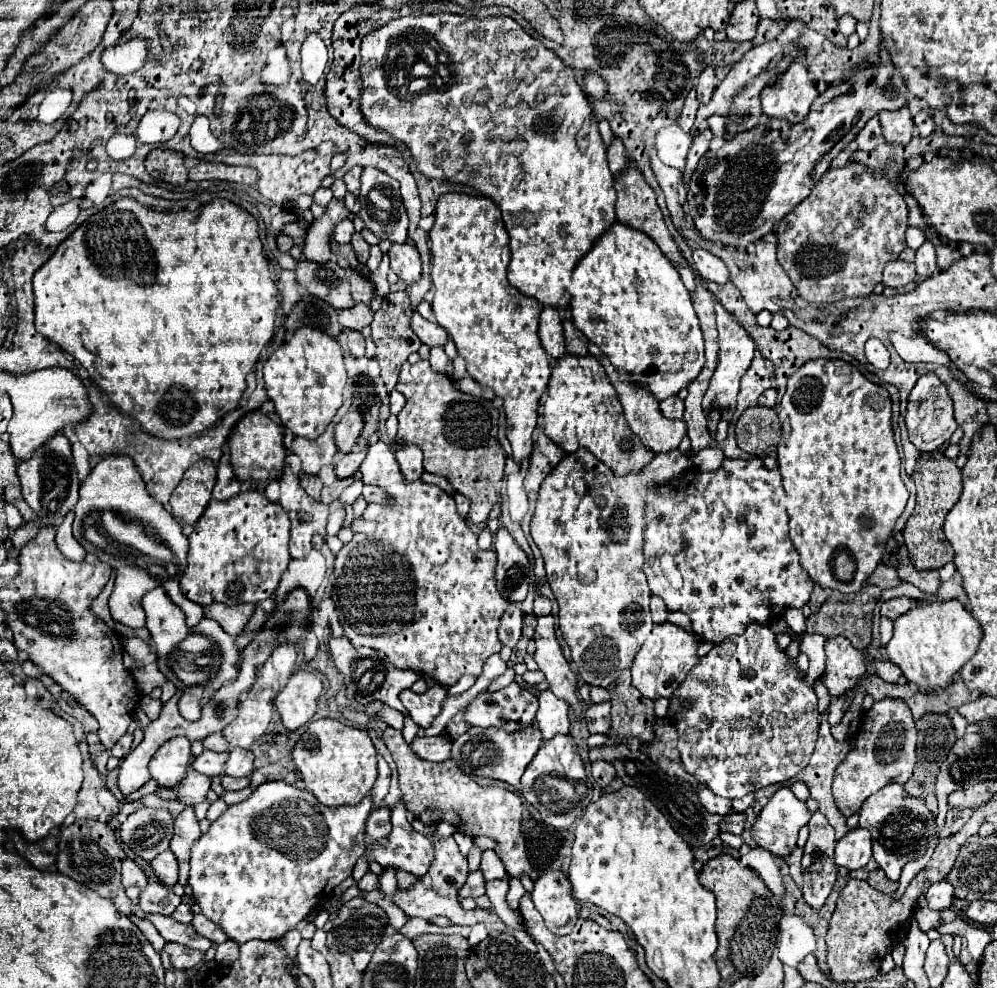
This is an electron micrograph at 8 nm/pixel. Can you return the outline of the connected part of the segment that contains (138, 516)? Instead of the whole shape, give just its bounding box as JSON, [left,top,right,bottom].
[72,456,189,570]

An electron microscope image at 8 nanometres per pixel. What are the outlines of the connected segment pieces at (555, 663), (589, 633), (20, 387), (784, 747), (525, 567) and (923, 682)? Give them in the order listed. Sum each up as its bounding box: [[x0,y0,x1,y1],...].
[[533,616,581,710],[531,450,693,688],[3,368,93,460],[675,622,819,798],[495,528,531,602],[885,602,981,690]]

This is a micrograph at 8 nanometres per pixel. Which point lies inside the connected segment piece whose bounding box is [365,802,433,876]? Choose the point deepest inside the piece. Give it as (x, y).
(408, 850)

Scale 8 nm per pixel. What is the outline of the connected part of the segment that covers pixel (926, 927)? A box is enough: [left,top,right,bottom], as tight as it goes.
[915,896,941,932]

